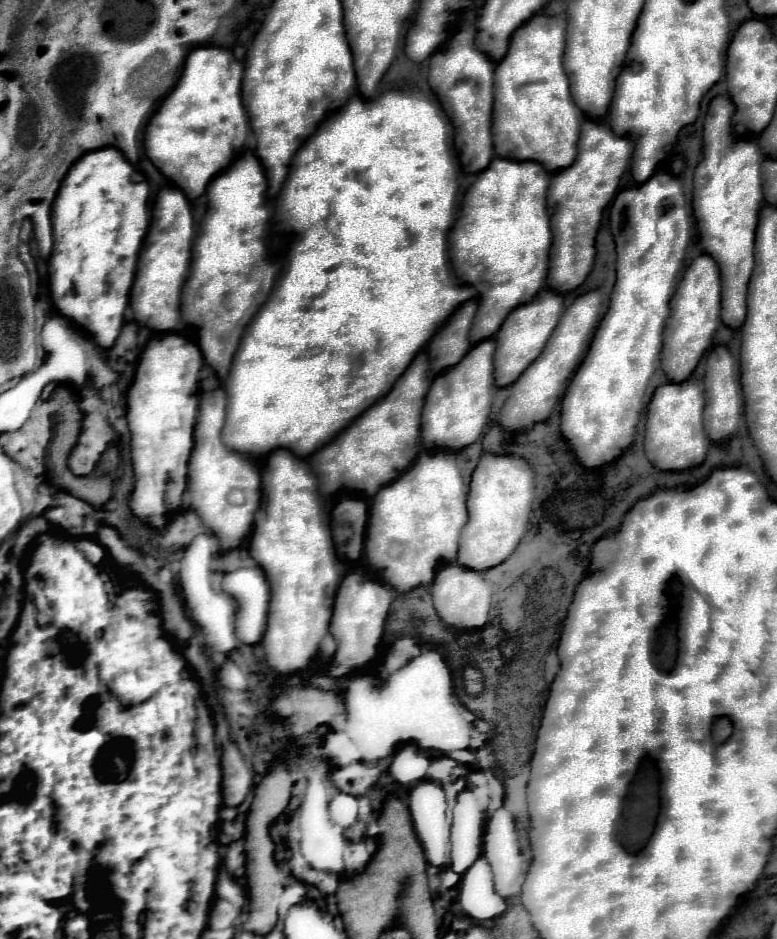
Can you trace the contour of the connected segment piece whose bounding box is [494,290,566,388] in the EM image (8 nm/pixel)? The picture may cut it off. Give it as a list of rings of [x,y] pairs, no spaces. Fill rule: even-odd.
[[[542,290],[532,302],[518,306],[512,310],[512,314],[504,320],[500,330],[496,332],[496,352],[494,352],[494,378],[496,386],[504,388],[516,382],[516,378],[540,356],[544,350],[552,330],[556,328],[556,322],[566,306],[566,298],[552,292],[552,290]]]

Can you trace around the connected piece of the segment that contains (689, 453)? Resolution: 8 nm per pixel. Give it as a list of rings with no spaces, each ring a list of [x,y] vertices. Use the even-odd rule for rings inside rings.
[[[692,378],[680,384],[668,382],[654,392],[654,398],[648,406],[644,438],[646,456],[654,468],[664,472],[684,472],[704,462],[710,444],[702,426],[702,408],[704,408],[702,386]]]

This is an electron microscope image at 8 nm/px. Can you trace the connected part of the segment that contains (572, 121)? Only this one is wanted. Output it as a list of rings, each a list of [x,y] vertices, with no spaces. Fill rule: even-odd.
[[[532,16],[512,34],[508,54],[498,62],[494,74],[492,134],[496,156],[538,162],[552,174],[574,162],[580,124],[584,120],[570,98],[568,78],[562,68],[564,34],[564,16]]]

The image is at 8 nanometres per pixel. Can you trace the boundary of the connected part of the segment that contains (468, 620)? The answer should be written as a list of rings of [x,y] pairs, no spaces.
[[[458,564],[440,566],[430,592],[432,592],[434,608],[440,620],[444,622],[444,626],[454,630],[480,630],[486,626],[492,608],[492,586],[486,582],[482,572],[464,570]]]

